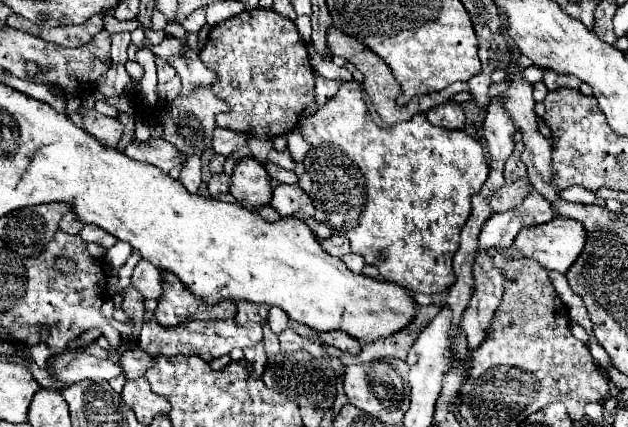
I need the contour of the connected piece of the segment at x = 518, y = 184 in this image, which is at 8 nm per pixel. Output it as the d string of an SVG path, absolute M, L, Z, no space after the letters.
M512 154L504 164L504 186L492 196L492 210L494 212L506 212L518 208L518 202L526 198L526 192L530 192L530 180L526 176L526 166L520 162L516 154Z

